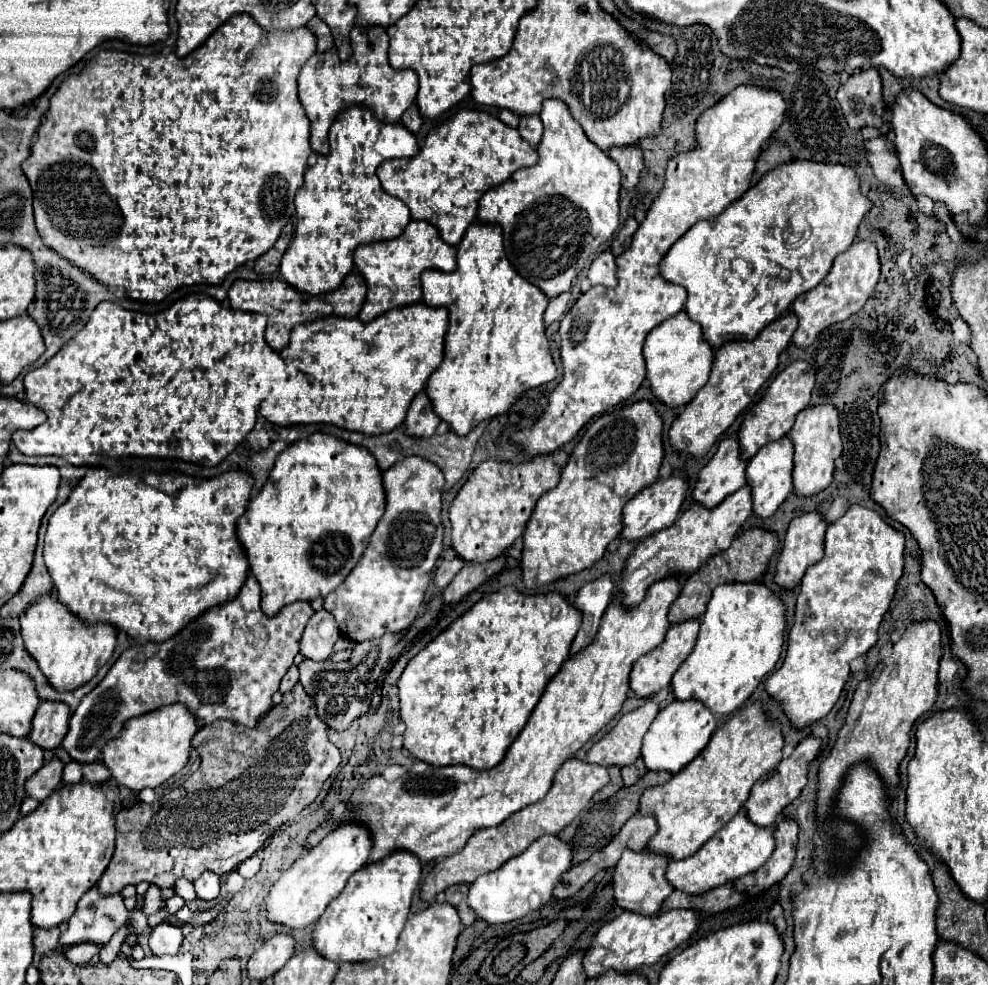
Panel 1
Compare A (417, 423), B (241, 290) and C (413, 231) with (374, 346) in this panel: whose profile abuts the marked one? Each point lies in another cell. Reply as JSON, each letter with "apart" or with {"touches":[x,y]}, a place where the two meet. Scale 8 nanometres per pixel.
{"A":{"touches":[410,404]},"B":{"touches":[318,318]},"C":{"touches":[387,310]}}

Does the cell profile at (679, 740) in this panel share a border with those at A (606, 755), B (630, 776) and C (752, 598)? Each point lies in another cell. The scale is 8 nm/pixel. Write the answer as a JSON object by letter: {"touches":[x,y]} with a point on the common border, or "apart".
{"A":{"touches":[647,731]},"B":{"touches":[644,762]},"C":{"touches":[700,703]}}

